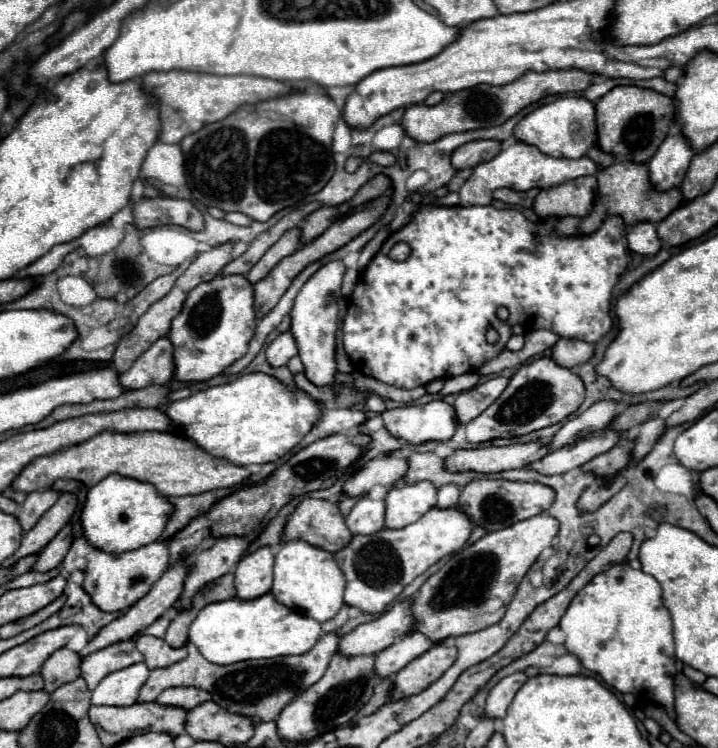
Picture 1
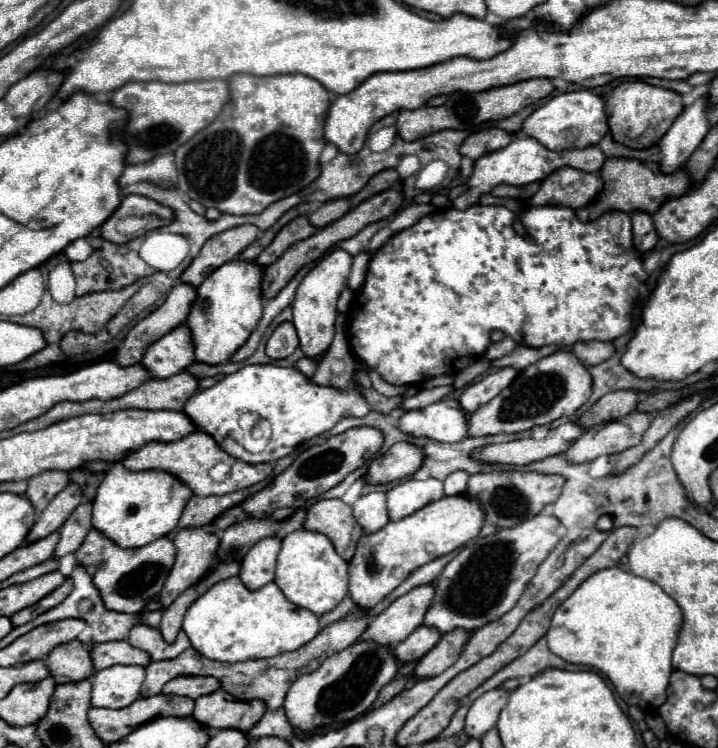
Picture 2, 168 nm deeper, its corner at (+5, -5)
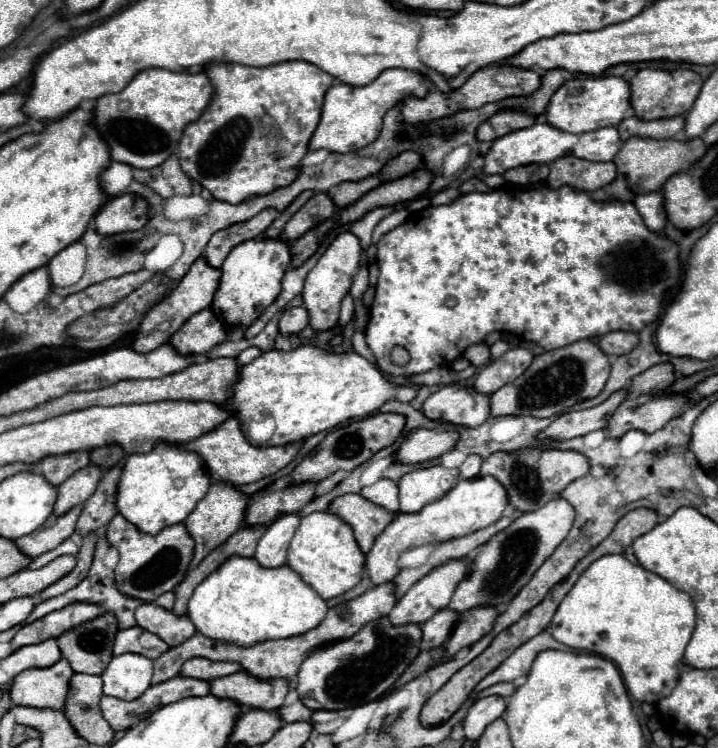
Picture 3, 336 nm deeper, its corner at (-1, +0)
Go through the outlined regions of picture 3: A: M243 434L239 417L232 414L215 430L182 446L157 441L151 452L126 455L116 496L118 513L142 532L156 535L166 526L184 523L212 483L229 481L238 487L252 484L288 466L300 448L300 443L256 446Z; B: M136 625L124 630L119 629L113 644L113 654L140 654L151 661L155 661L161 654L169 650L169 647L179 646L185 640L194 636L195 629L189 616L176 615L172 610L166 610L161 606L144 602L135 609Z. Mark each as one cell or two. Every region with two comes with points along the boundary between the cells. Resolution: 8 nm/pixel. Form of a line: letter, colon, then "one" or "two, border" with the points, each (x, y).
A: two, border (181, 446), (194, 451), (200, 457), (207, 468), (212, 482)
B: two, border (136, 625), (152, 631), (170, 646)

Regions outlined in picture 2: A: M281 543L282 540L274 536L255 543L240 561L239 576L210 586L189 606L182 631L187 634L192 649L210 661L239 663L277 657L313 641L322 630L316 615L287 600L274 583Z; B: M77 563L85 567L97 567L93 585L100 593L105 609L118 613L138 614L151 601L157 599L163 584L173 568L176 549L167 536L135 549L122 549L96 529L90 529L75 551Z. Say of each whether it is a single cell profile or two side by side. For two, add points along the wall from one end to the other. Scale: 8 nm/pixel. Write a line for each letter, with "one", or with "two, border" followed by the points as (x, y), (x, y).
A: two, border (238, 576), (240, 582), (249, 589), (258, 589), (268, 582), (273, 582)
B: one

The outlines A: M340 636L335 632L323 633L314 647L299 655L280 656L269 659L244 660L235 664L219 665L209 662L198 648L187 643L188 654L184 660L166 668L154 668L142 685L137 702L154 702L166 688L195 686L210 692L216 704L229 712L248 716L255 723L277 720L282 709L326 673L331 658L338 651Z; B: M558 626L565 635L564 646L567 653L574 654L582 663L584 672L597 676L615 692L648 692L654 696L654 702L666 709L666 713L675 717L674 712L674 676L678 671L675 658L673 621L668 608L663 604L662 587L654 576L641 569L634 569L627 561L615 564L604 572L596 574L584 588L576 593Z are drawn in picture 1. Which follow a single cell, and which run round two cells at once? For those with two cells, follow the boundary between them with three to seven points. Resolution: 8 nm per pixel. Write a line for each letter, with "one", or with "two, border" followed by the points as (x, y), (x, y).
A: one
B: one

